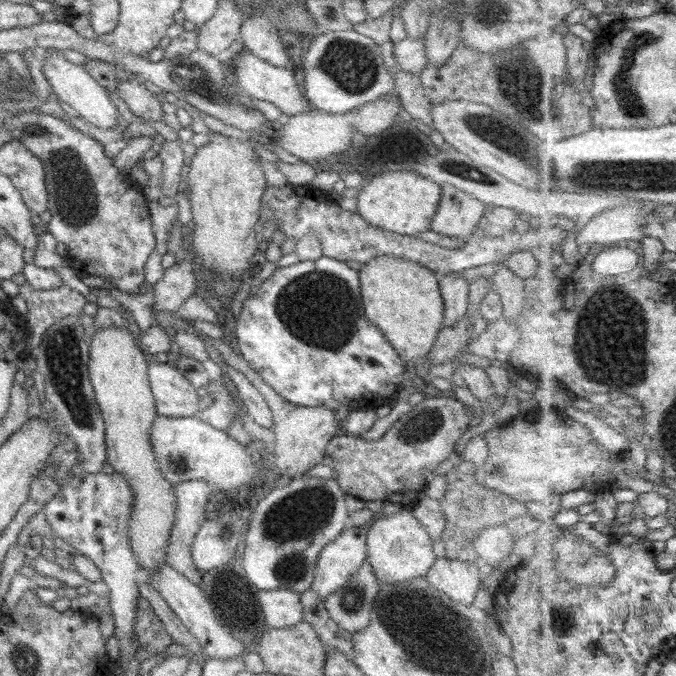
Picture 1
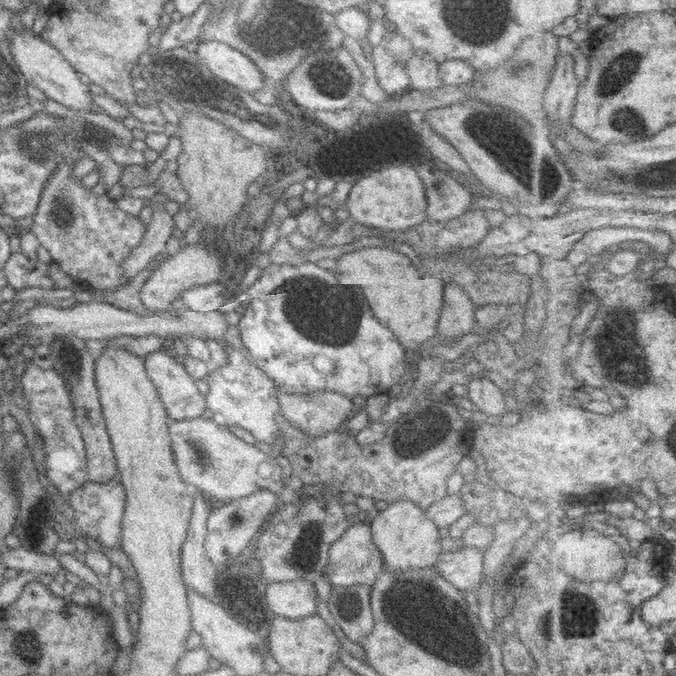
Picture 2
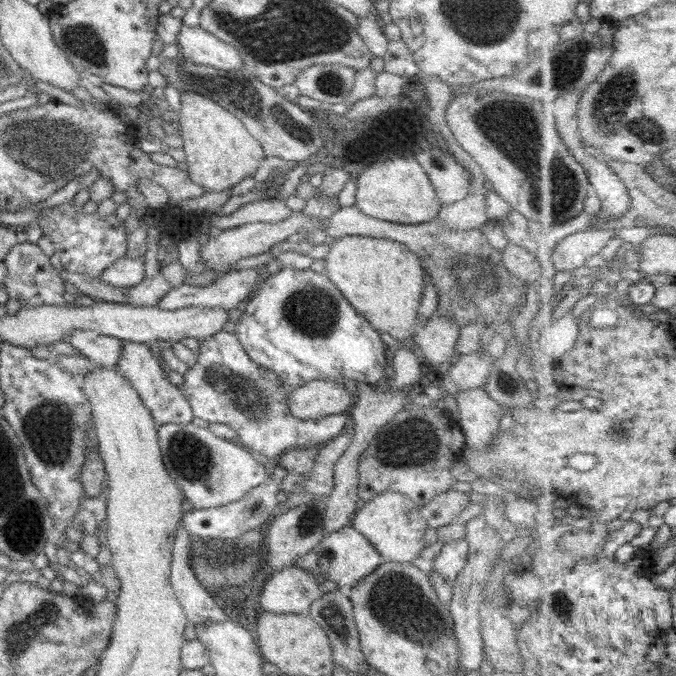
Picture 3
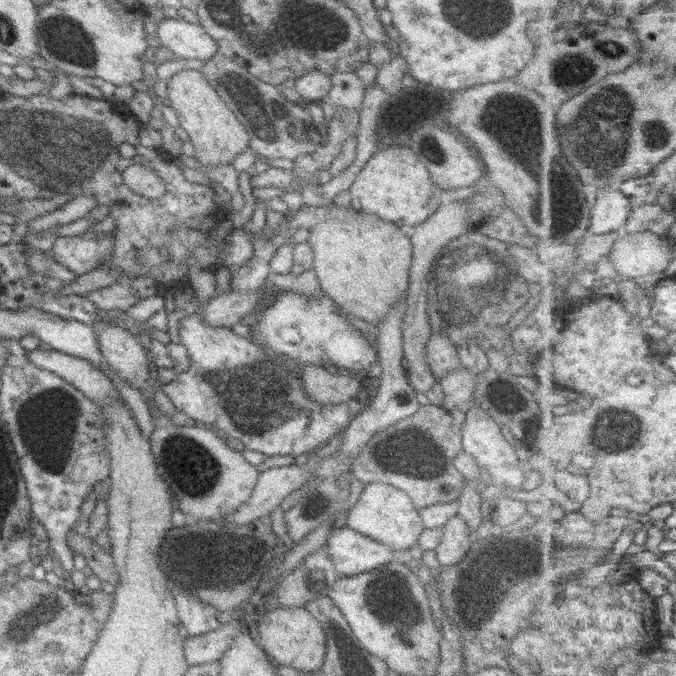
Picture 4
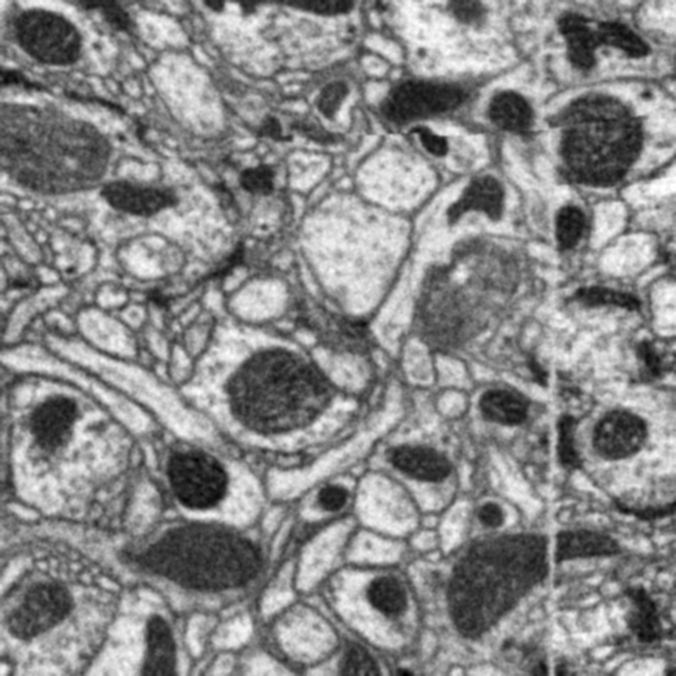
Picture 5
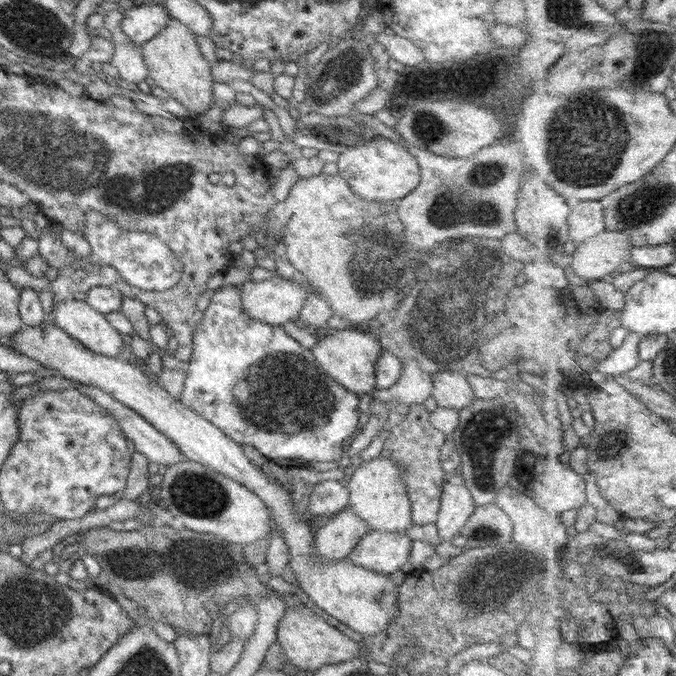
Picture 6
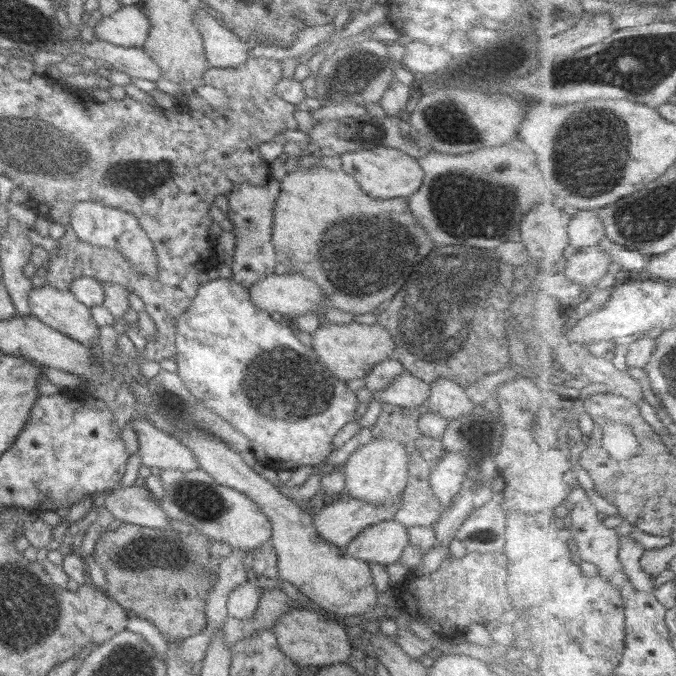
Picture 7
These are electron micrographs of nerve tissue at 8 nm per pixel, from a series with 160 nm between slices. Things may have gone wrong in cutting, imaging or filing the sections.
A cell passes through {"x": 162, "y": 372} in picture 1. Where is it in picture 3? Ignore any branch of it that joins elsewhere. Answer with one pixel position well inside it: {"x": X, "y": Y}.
{"x": 168, "y": 405}

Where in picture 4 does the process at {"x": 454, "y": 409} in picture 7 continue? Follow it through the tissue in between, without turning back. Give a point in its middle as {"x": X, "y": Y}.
{"x": 441, "y": 355}

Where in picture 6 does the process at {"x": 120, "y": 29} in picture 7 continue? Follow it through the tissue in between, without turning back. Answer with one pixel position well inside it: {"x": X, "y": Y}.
{"x": 140, "y": 25}

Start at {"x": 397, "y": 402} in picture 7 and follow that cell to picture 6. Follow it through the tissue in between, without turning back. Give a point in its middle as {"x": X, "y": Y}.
{"x": 414, "y": 385}

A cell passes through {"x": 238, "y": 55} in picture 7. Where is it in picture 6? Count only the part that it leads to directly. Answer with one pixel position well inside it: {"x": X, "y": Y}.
{"x": 178, "y": 6}

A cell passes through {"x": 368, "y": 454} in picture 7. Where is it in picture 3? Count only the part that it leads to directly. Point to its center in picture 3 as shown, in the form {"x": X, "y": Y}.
{"x": 391, "y": 522}

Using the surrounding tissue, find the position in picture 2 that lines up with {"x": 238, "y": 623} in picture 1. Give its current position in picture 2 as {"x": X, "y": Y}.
{"x": 247, "y": 621}

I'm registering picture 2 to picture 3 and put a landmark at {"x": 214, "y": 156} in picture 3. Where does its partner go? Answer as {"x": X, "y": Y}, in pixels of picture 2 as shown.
{"x": 205, "y": 158}

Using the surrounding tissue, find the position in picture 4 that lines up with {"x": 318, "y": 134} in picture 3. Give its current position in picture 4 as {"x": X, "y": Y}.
{"x": 318, "y": 134}

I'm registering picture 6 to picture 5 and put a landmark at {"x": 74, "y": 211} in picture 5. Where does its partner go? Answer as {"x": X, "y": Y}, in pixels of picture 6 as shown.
{"x": 74, "y": 216}

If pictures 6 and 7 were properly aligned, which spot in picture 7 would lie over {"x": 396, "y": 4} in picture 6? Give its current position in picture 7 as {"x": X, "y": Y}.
{"x": 402, "y": 8}

